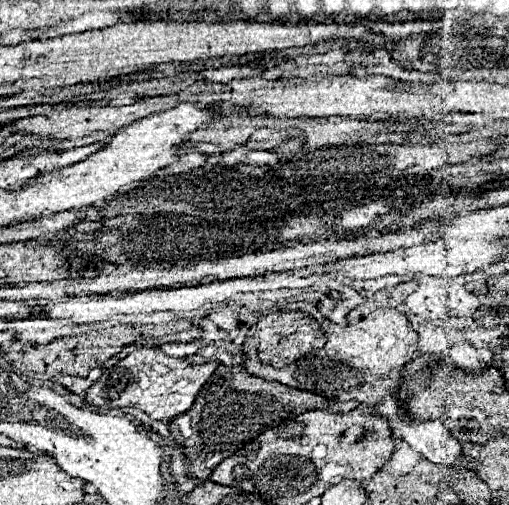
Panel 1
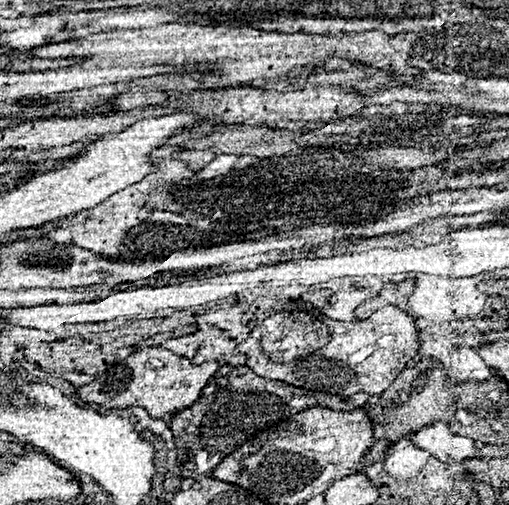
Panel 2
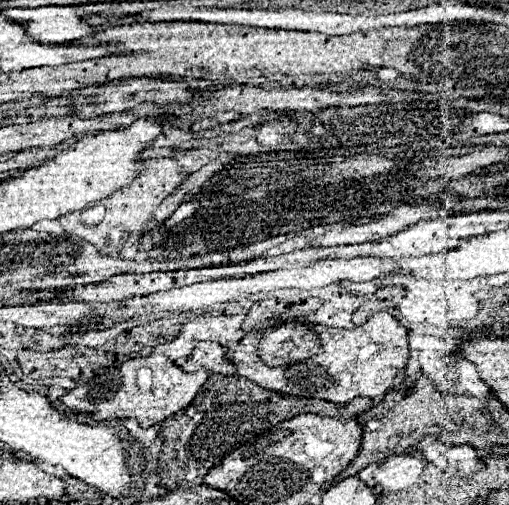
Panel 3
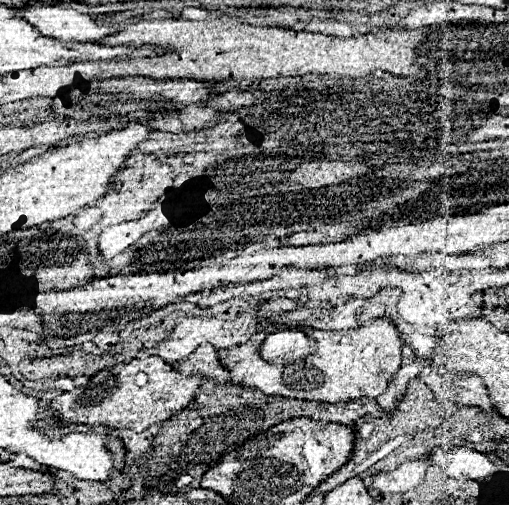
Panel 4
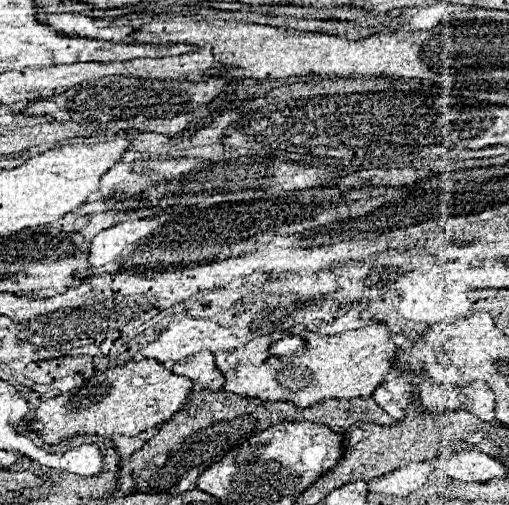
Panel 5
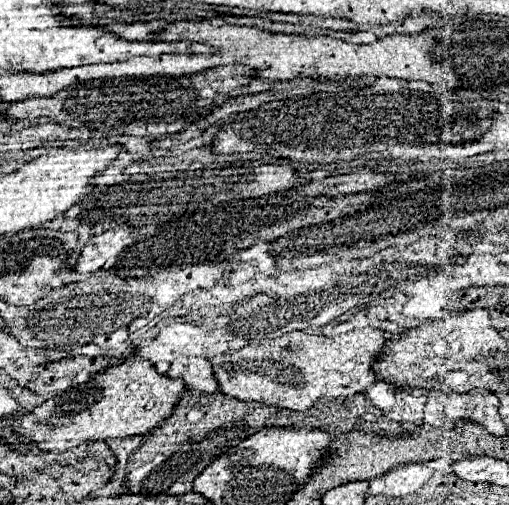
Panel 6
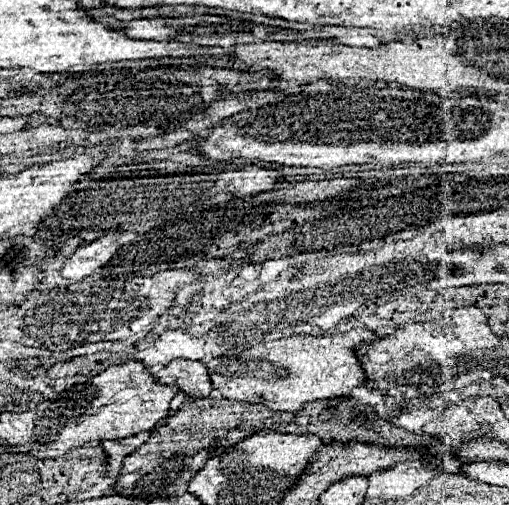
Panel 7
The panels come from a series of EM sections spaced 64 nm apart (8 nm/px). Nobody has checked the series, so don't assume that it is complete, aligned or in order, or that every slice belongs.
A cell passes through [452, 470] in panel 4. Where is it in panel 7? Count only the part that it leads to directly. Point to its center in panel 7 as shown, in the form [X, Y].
[496, 473]

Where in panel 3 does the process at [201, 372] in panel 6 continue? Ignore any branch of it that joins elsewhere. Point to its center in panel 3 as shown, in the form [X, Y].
[211, 356]

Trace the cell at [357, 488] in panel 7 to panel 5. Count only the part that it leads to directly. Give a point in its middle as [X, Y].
[351, 499]

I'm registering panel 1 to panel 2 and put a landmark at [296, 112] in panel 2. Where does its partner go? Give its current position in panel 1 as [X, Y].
[301, 107]

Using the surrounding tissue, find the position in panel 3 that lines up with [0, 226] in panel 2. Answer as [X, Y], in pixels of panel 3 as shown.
[5, 221]

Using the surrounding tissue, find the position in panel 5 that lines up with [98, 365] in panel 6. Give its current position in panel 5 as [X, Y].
[98, 365]

